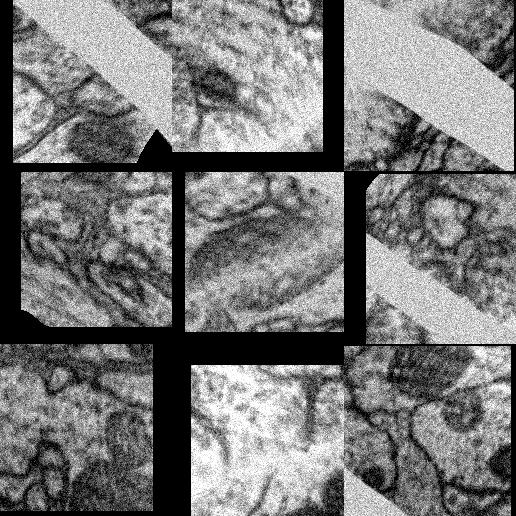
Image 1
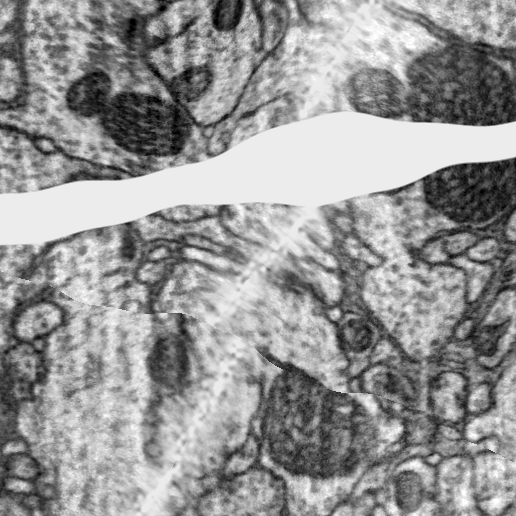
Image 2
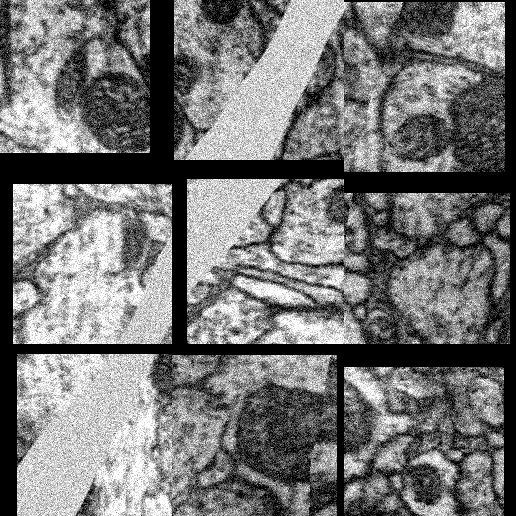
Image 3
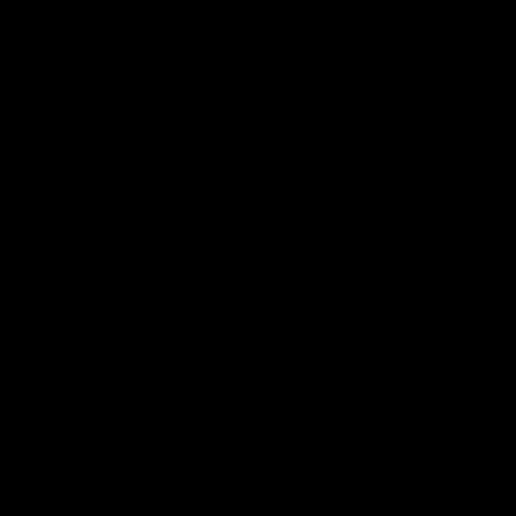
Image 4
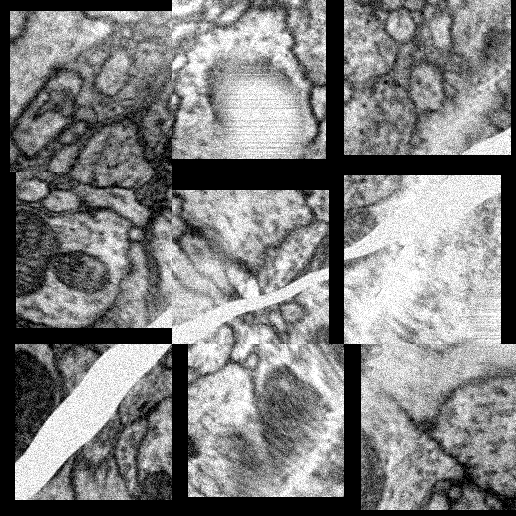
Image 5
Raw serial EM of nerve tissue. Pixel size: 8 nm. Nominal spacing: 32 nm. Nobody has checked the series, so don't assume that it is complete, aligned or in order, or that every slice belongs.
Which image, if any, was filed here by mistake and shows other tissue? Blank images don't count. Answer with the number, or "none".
none

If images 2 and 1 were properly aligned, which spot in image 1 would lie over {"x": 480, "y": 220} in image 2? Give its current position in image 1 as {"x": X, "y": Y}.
{"x": 69, "y": 503}

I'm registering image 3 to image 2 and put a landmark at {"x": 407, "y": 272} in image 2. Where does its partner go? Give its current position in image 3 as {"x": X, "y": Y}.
{"x": 435, "y": 259}

